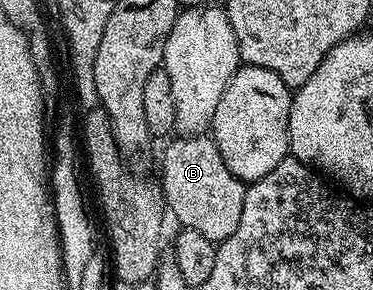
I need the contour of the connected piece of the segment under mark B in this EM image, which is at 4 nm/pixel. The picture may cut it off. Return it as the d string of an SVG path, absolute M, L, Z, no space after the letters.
M177 136L161 158L159 190L164 205L187 230L203 232L207 240L219 244L235 232L243 214L246 183L236 178L223 162L223 156L212 137Z

